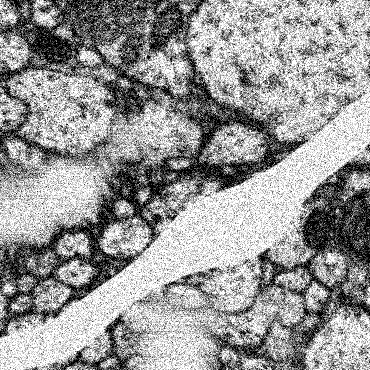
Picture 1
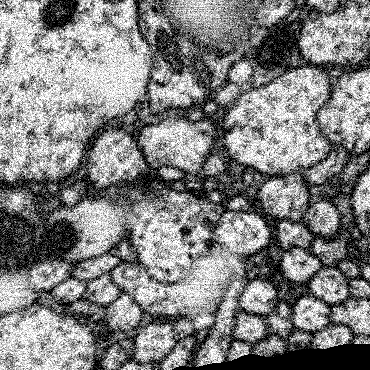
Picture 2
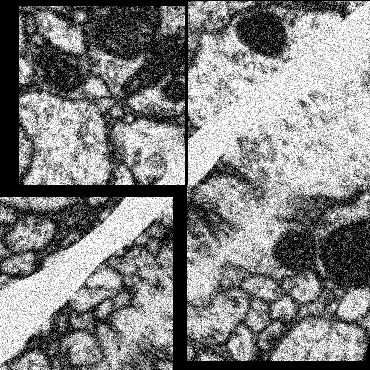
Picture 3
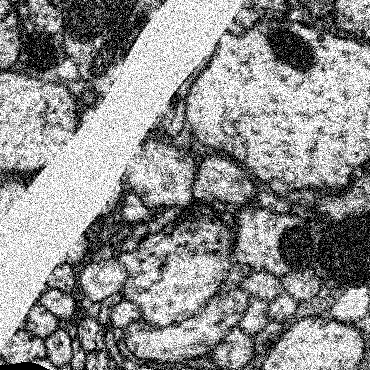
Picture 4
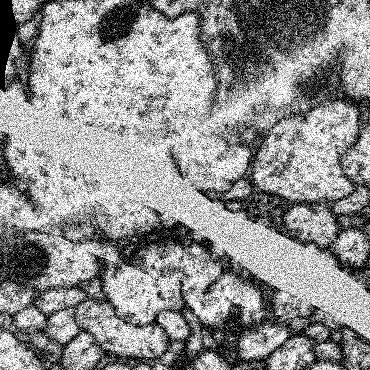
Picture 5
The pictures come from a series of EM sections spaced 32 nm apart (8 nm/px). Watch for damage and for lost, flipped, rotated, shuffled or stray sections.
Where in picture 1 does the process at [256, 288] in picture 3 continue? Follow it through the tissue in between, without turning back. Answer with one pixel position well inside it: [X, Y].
[299, 279]

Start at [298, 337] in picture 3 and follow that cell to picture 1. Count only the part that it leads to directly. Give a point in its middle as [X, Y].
[356, 349]

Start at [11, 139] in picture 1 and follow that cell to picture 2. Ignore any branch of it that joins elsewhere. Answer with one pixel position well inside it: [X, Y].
[325, 169]

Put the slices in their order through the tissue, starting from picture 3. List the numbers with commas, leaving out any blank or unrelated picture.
3, 4, 5, 2, 1

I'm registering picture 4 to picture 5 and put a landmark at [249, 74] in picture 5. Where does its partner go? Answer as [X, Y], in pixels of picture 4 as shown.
[118, 55]

